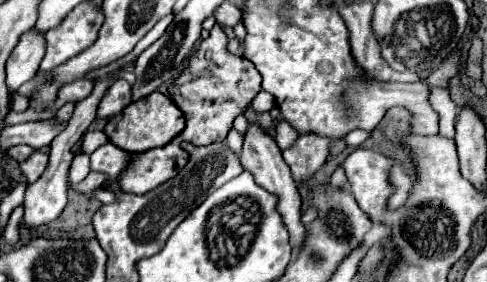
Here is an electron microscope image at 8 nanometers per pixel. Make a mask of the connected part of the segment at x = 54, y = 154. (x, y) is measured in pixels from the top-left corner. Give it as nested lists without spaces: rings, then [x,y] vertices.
[[[116,69],[112,73],[106,73],[104,77],[96,77],[92,93],[86,99],[82,99],[82,101],[78,101],[74,105],[74,113],[72,113],[68,125],[62,129],[62,133],[58,133],[54,137],[54,141],[50,145],[50,155],[48,155],[46,171],[42,173],[40,181],[28,183],[28,189],[26,189],[26,195],[24,195],[24,205],[22,207],[24,207],[24,223],[26,223],[26,227],[36,229],[38,225],[46,225],[46,223],[54,221],[62,213],[62,209],[66,207],[66,203],[68,203],[68,189],[70,189],[68,169],[70,169],[70,163],[72,163],[72,157],[74,157],[72,147],[82,139],[82,135],[88,129],[88,125],[96,119],[96,105],[100,103],[100,97],[104,97],[104,93],[114,85],[114,81],[118,79],[120,71],[124,71],[124,69]]]

